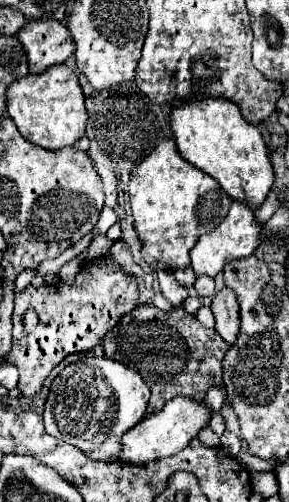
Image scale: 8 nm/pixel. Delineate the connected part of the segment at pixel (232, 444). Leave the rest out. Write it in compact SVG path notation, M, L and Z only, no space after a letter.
M225 431L225 435L223 435L223 443L221 443L223 447L227 447L229 449L229 453L235 457L237 453L239 453L239 449L241 449L241 439L237 437L237 435L233 435L233 433L229 433L229 431Z

